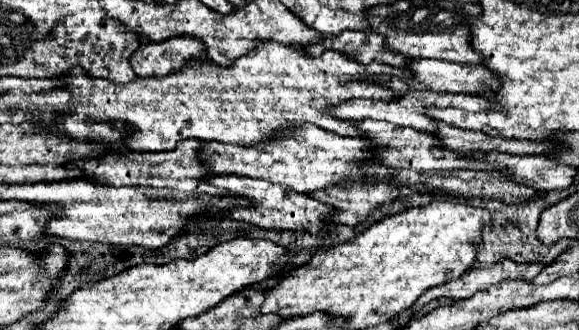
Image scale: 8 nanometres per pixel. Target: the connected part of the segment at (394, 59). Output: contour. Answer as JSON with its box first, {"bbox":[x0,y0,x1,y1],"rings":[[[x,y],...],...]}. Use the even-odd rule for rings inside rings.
{"bbox":[303,31,407,67],"rings":[[[345,31],[335,39],[325,39],[317,45],[303,47],[303,51],[311,53],[311,55],[321,55],[321,51],[325,51],[325,49],[337,49],[341,53],[355,55],[353,59],[361,59],[363,63],[381,61],[381,63],[389,63],[395,67],[401,67],[403,63],[407,63],[407,59],[403,59],[403,55],[391,55],[391,51],[383,51],[383,39],[379,39],[379,35],[375,35],[371,31],[369,31],[369,37],[363,31],[353,31],[353,33]]]}

